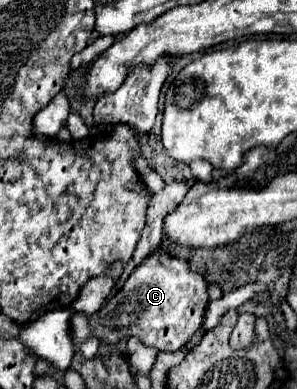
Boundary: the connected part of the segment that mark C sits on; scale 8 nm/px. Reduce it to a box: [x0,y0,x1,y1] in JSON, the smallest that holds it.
[71,250,207,352]

